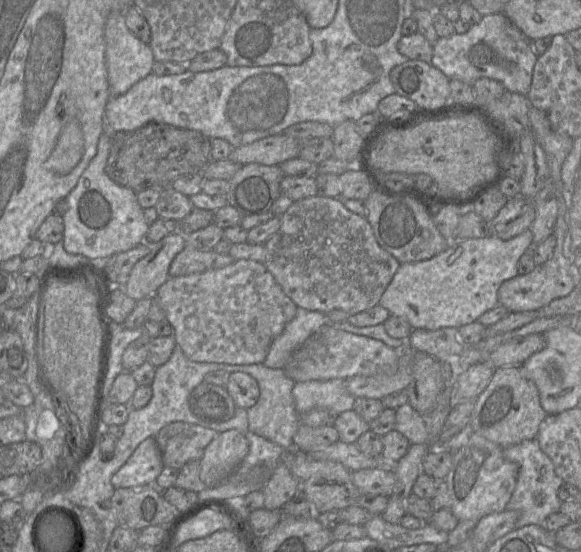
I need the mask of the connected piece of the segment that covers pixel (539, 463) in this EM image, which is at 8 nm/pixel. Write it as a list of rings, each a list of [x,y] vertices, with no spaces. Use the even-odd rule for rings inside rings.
[[[537,438],[503,448],[505,459],[517,464],[519,471],[517,484],[505,510],[519,512],[516,528],[535,524],[546,529],[548,515],[559,512],[562,501],[558,497],[559,488],[565,483],[556,472],[552,460],[541,450]]]

